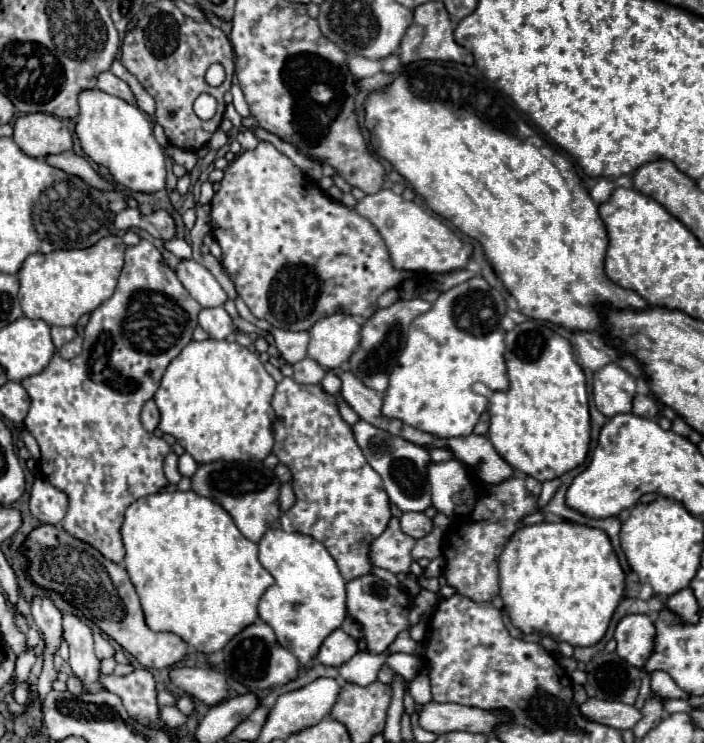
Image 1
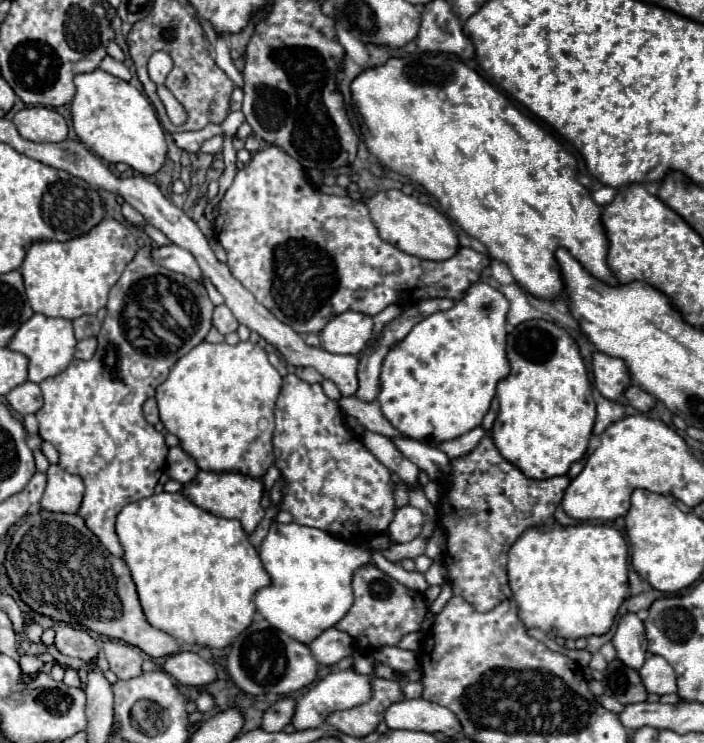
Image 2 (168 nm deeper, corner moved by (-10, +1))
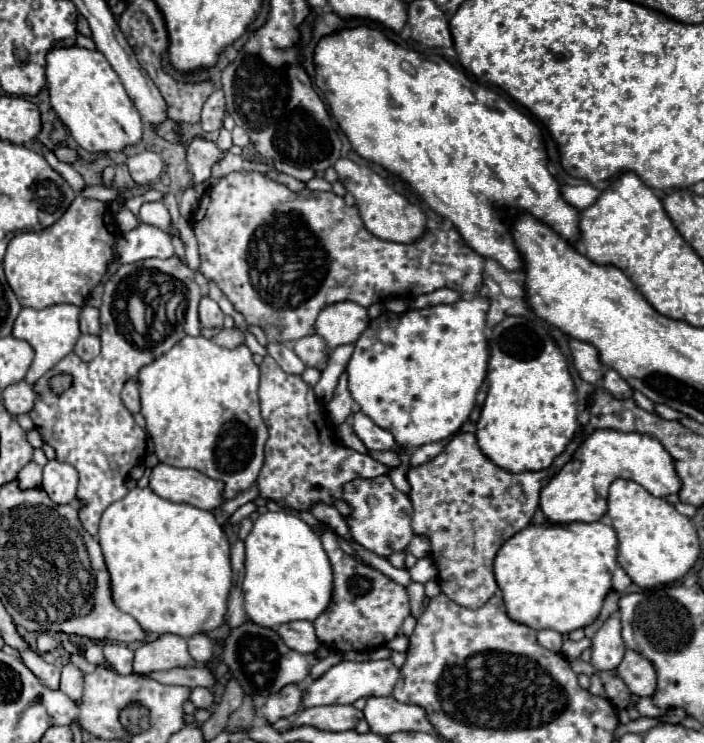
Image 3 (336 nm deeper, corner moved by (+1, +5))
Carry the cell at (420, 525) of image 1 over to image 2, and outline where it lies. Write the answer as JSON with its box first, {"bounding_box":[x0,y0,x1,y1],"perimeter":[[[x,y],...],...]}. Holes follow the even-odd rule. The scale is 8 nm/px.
{"bounding_box":[388,505,424,543],"perimeter":[[[406,505],[402,509],[396,509],[394,521],[388,527],[388,535],[394,541],[406,543],[412,541],[422,531],[422,525],[424,525],[424,513],[412,505]]]}

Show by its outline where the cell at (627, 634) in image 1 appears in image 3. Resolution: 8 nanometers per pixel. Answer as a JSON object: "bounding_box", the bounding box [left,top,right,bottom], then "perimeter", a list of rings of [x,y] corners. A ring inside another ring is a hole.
{"bounding_box":[591,619,625,671],"perimeter":[[[607,619],[603,623],[603,627],[593,637],[591,649],[595,649],[595,657],[591,657],[591,665],[597,671],[617,669],[617,665],[621,663],[623,653],[625,653],[619,619]]]}

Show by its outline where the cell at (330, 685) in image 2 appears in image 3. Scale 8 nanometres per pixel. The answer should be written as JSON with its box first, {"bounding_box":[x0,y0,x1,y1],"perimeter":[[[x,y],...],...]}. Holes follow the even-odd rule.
{"bounding_box":[303,659,399,707],"perimeter":[[[391,659],[383,661],[341,661],[333,665],[321,679],[311,681],[305,689],[303,695],[303,705],[305,707],[315,707],[315,705],[345,705],[345,703],[355,703],[357,699],[369,699],[369,697],[389,697],[393,693],[393,687],[397,683],[399,669],[391,663]]]}

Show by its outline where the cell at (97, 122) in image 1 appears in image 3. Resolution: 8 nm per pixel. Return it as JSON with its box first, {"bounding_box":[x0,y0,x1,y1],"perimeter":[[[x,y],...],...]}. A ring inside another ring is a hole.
{"bounding_box":[47,47,143,153],"perimeter":[[[53,47],[47,53],[47,89],[51,97],[51,107],[57,111],[59,119],[71,131],[75,141],[91,153],[121,151],[133,145],[143,135],[143,123],[133,107],[125,87],[121,85],[113,67],[105,61],[103,53],[97,49],[73,47]]]}

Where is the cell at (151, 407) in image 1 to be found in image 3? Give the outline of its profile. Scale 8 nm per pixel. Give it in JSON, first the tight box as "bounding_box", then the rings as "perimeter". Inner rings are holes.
{"bounding_box":[121,379,141,413],"perimeter":[[[129,379],[121,391],[121,399],[125,403],[125,407],[131,411],[131,413],[137,413],[141,409],[141,403],[139,403],[139,391],[137,391],[137,383],[133,379]]]}

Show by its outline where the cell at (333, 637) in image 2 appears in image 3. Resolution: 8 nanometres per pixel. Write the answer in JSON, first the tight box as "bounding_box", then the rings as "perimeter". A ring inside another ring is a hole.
{"bounding_box":[277,621,319,655],"perimeter":[[[291,621],[277,627],[279,637],[285,641],[285,645],[293,651],[299,651],[303,655],[315,653],[319,649],[317,635],[313,633],[313,625],[309,621]]]}

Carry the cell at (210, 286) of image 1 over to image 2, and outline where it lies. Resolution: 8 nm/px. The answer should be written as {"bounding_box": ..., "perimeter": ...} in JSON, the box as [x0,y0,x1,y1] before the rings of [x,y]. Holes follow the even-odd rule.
{"bounding_box":[152,245,204,283],"perimeter":[[[168,245],[168,247],[158,247],[152,251],[152,257],[158,265],[164,265],[166,269],[172,269],[176,273],[182,273],[186,277],[190,277],[192,281],[202,283],[204,275],[194,259],[192,253],[188,253],[186,249],[180,249],[178,245]]]}

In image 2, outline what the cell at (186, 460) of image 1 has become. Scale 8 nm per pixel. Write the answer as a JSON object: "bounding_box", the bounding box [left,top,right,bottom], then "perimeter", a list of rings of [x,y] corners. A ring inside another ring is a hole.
{"bounding_box":[166,447,200,483],"perimeter":[[[170,447],[166,463],[166,473],[180,483],[190,483],[200,471],[196,461],[182,447]]]}

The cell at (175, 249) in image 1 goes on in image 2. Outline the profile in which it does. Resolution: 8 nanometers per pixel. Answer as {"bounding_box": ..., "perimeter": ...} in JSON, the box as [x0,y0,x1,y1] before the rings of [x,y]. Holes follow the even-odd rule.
{"bounding_box":[144,225,170,245],"perimeter":[[[146,225],[146,227],[144,227],[144,233],[146,233],[156,245],[170,245],[170,239],[168,239],[160,229],[156,229],[154,225]]]}

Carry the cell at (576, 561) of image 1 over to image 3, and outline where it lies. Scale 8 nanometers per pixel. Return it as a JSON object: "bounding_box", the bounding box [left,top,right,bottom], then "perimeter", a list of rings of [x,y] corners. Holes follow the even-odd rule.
{"bounding_box":[493,521,617,633],"perimeter":[[[595,521],[595,523],[567,523],[567,525],[527,525],[517,535],[513,535],[509,541],[503,543],[503,547],[497,551],[497,557],[495,557],[495,563],[493,563],[493,573],[495,573],[497,585],[503,593],[507,615],[513,621],[529,625],[535,631],[553,629],[557,633],[571,633],[575,629],[591,625],[597,619],[597,615],[601,611],[601,605],[603,605],[603,599],[611,591],[611,575],[613,575],[615,569],[617,569],[617,535],[615,535],[615,529],[611,525],[605,525],[601,521]]]}

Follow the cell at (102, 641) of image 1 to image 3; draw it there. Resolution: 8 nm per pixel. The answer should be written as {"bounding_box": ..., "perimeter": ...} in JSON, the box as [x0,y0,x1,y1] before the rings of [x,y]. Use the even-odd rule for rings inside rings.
{"bounding_box":[103,643,133,675],"perimeter":[[[105,643],[103,655],[119,675],[133,673],[133,651],[125,643]]]}

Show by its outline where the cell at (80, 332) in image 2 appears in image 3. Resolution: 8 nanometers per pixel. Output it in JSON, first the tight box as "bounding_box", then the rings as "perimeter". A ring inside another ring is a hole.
{"bounding_box":[81,305,101,335],"perimeter":[[[89,305],[83,307],[81,333],[93,333],[93,335],[101,333],[101,321],[99,321],[99,309],[97,307],[89,307]]]}

